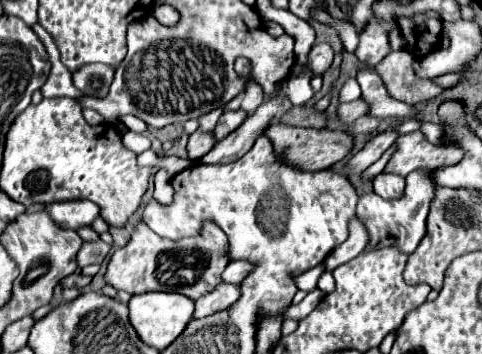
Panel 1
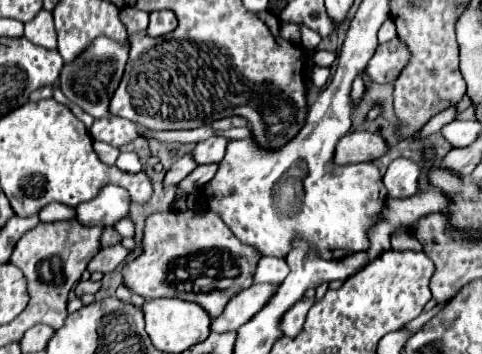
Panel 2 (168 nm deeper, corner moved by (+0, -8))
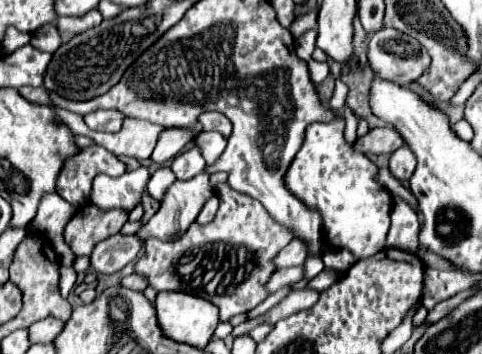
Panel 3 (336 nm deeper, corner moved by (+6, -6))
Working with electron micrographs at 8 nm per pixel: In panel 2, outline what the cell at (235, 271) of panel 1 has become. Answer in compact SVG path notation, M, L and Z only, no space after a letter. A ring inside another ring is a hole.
M261 258L255 272L253 272L253 284L259 284L259 282L283 282L285 276L287 276L289 268L287 268L287 262L285 260L279 260L279 258Z

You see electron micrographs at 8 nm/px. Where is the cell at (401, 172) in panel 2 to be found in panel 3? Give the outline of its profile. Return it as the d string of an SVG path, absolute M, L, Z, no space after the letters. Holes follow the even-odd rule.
M401 146L391 154L389 170L397 180L411 178L413 170L415 170L415 154L409 150L409 146Z

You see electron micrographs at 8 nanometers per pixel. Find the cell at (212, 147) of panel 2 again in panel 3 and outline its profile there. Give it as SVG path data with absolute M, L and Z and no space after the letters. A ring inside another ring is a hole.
M195 146L175 156L171 164L171 170L177 180L191 180L199 172L203 172L203 168L205 168L205 160L201 158L201 152Z

